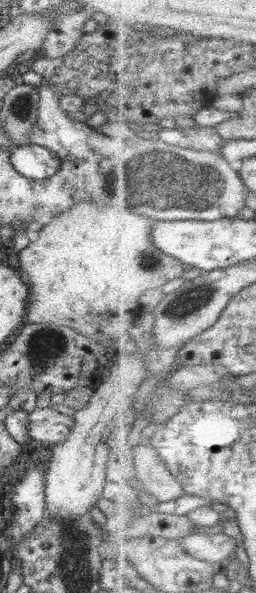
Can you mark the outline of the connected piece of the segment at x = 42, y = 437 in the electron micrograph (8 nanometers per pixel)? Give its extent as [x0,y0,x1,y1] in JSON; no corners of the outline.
[28,408,74,445]

